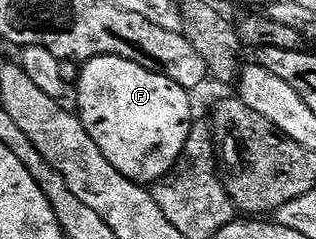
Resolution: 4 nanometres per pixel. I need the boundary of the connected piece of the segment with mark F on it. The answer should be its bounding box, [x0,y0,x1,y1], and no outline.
[74,56,192,186]

